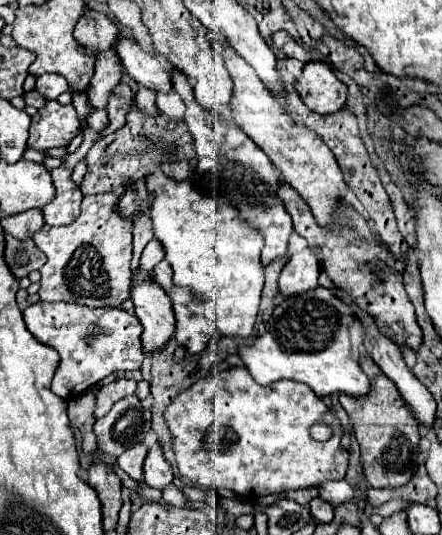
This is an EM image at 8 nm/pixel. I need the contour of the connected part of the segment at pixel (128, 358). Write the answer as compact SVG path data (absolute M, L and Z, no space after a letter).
M39 301L23 311L27 329L45 345L61 355L51 391L65 401L77 399L89 387L115 371L141 369L145 355L141 353L143 327L139 319L125 309L91 309L75 303L45 303Z

